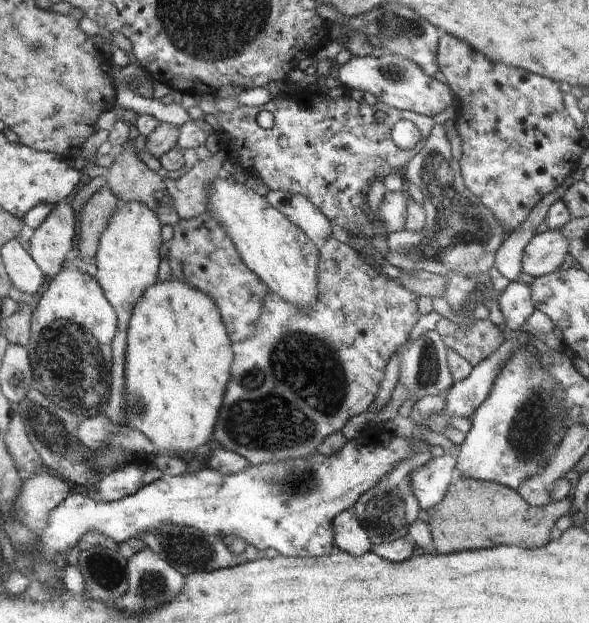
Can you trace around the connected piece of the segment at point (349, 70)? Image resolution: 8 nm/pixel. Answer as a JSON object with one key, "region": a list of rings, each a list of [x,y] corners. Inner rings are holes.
{"region":[[[383,53],[380,57],[352,56],[339,68],[337,78],[344,87],[368,91],[378,102],[384,102],[397,110],[408,110],[415,114],[433,118],[454,103],[455,97],[447,84],[439,82],[434,76],[429,76],[411,59],[396,54]]]}

